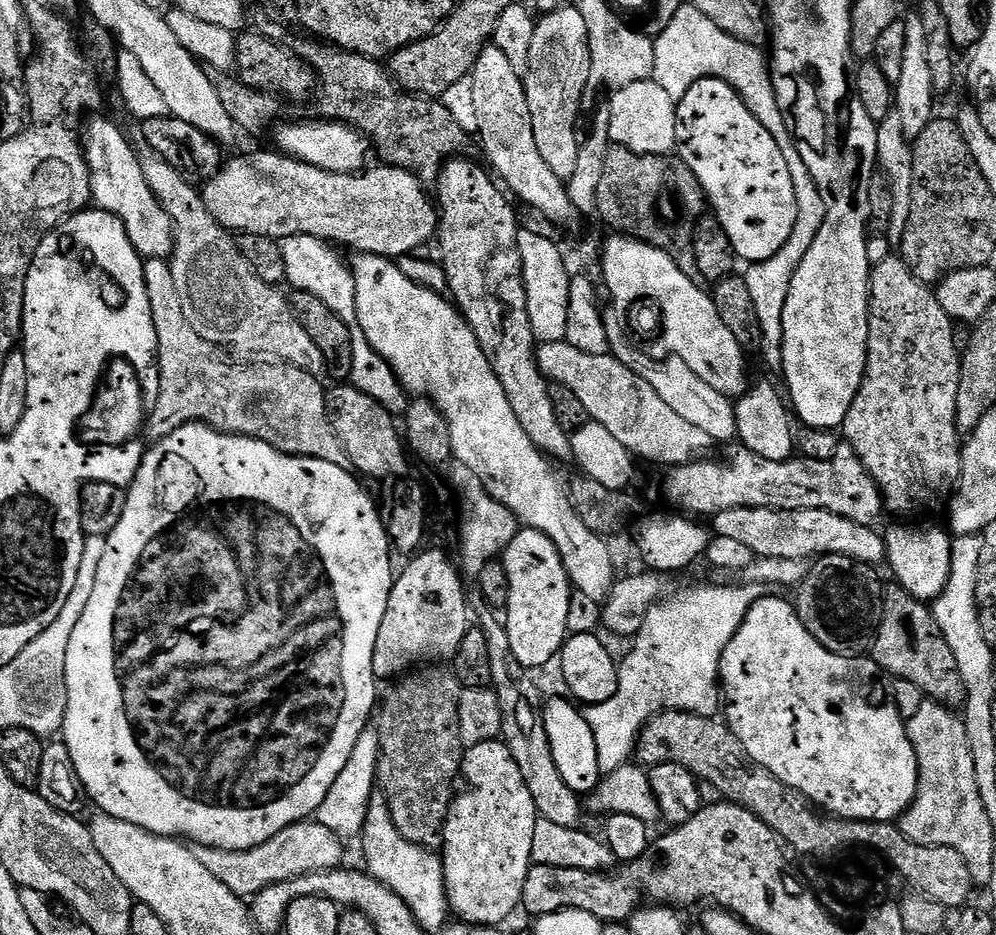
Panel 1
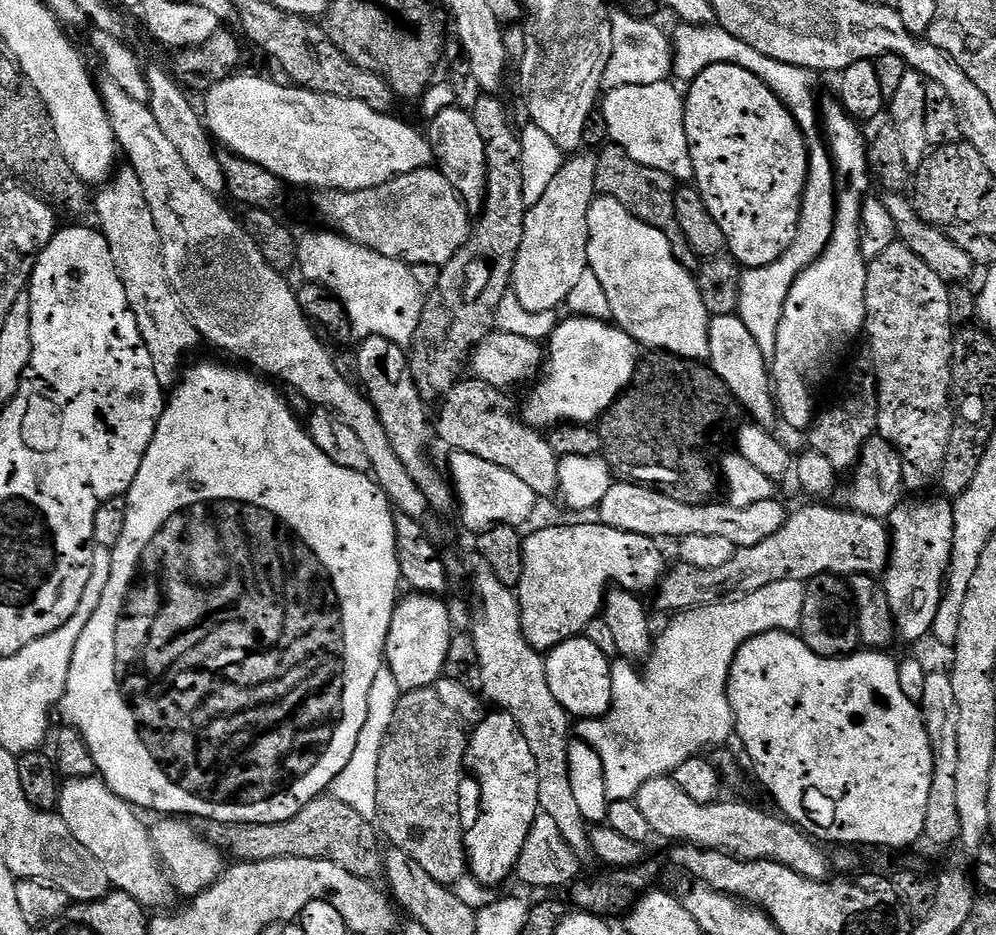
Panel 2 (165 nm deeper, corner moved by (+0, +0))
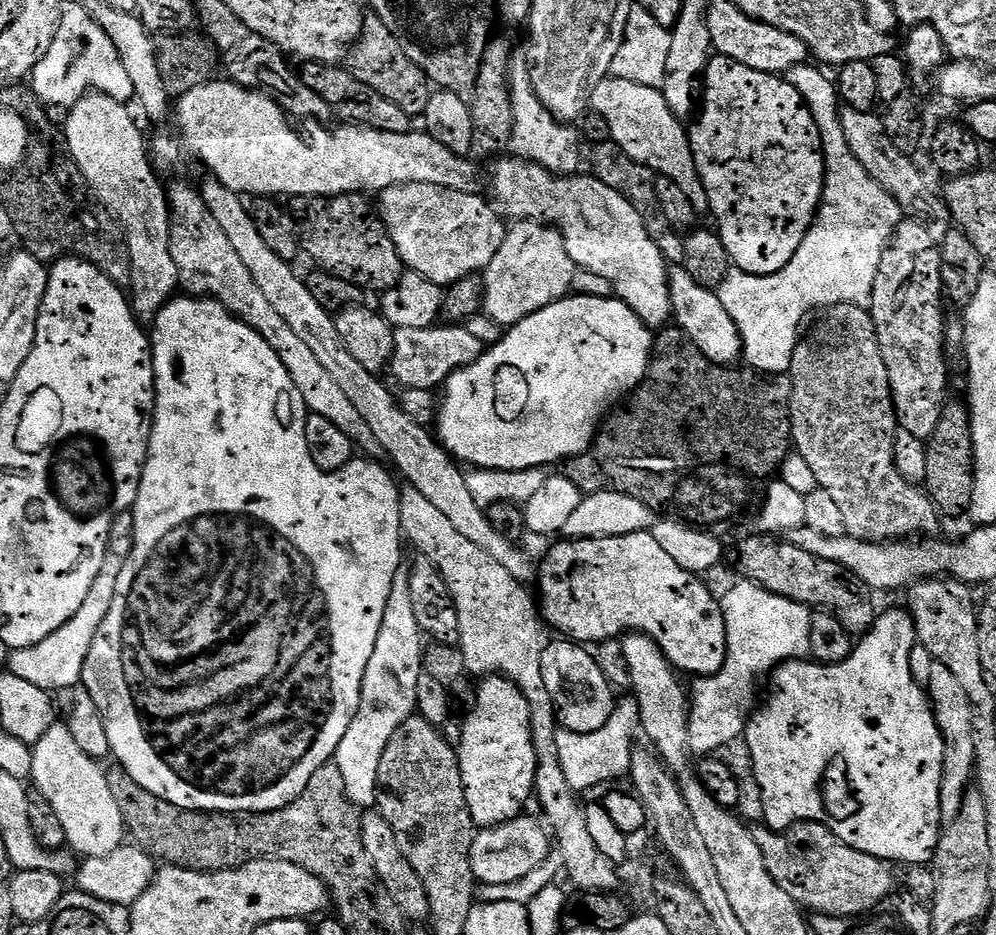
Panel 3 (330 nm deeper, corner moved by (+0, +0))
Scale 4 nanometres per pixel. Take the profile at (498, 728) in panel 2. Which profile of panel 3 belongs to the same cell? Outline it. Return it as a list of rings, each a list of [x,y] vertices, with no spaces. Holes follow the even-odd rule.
[[[486,676],[476,684],[476,703],[467,716],[460,744],[458,740],[466,806],[477,829],[493,828],[515,820],[534,796],[536,747],[532,741],[530,706],[505,676]]]

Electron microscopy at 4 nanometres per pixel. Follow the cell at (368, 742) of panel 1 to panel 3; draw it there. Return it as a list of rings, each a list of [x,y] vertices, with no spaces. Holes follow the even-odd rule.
[[[402,570],[390,586],[390,598],[386,598],[386,614],[382,614],[378,642],[374,642],[374,654],[370,654],[370,662],[366,665],[366,674],[362,678],[358,714],[354,714],[354,722],[350,722],[346,730],[346,738],[342,738],[334,757],[334,763],[338,766],[338,770],[342,770],[342,778],[346,781],[348,800],[357,809],[376,808],[378,762],[382,762],[382,754],[386,754],[386,742],[390,742],[394,730],[398,730],[398,726],[402,726],[402,722],[406,722],[416,712],[416,691],[418,690],[418,678],[422,675],[424,666],[425,647],[426,644],[418,626],[418,618],[414,618],[414,605],[410,602],[408,573]]]

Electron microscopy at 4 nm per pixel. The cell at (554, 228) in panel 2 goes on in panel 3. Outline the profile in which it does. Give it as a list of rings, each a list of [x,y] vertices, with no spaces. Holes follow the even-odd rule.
[[[531,220],[513,223],[504,233],[498,254],[494,254],[490,266],[482,273],[483,315],[507,330],[522,322],[522,318],[530,318],[530,314],[538,314],[538,310],[569,295],[576,270],[564,239],[554,228]]]

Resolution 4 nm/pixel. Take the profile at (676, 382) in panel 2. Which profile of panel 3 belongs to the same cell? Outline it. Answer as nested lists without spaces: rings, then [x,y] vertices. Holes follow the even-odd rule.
[[[665,326],[655,333],[652,354],[648,357],[648,369],[644,375],[644,380],[632,391],[631,396],[608,413],[602,427],[597,431],[594,441],[594,455],[602,466],[605,481],[615,491],[626,494],[630,498],[638,498],[638,502],[642,502],[651,512],[655,512],[661,517],[708,530],[713,527],[711,524],[720,524],[723,520],[734,519],[747,504],[754,503],[753,505],[755,505],[763,497],[764,490],[773,477],[783,469],[784,460],[794,448],[790,415],[791,398],[791,375],[757,372],[747,366],[716,364],[710,358],[706,358],[706,354],[702,354],[702,350],[698,350],[698,346],[691,344],[681,328]]]

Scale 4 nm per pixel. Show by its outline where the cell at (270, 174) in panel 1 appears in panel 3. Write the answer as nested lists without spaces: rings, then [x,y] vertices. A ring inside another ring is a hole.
[[[426,182],[390,186],[379,193],[380,221],[386,226],[405,269],[432,283],[451,286],[483,273],[490,266],[504,241],[506,224],[500,221],[501,213],[491,203],[488,205],[474,193]]]

